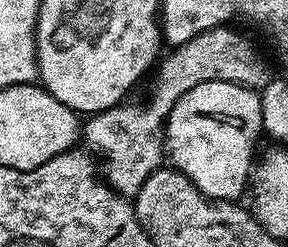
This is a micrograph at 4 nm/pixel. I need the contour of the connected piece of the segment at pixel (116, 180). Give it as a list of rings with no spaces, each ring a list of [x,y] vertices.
[[[230,25],[213,27],[192,37],[192,41],[177,44],[171,50],[174,52],[157,64],[153,72],[154,84],[150,87],[146,103],[126,101],[117,107],[109,107],[107,111],[91,114],[87,118],[90,120],[85,120],[81,138],[100,160],[100,171],[105,182],[118,194],[127,197],[137,195],[144,181],[148,181],[148,177],[163,166],[166,117],[174,108],[174,102],[184,97],[188,89],[213,79],[255,89],[261,89],[270,82],[272,72],[262,60],[261,53],[234,29]]]

